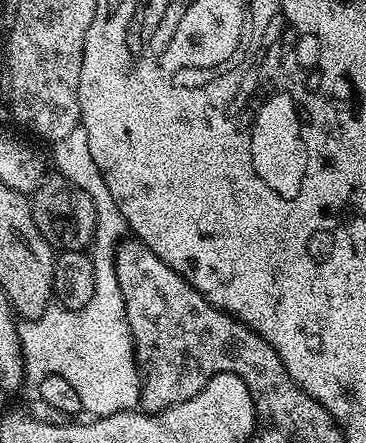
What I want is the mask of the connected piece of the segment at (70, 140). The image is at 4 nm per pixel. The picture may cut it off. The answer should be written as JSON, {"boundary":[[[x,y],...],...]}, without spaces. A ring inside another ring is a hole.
{"boundary":[[[82,126],[70,130],[66,138],[55,141],[53,148],[56,148],[52,152],[55,171],[66,177],[73,189],[90,194],[90,202],[94,202],[96,235],[90,241],[94,290],[79,306],[50,306],[34,320],[19,321],[24,374],[32,382],[47,376],[66,378],[78,398],[82,398],[84,412],[89,417],[131,412],[140,403],[140,371],[136,368],[136,351],[116,273],[116,247],[125,239],[129,226],[122,210],[118,210],[118,202],[114,202],[114,194],[106,186],[104,175],[90,156],[86,130]]]}

